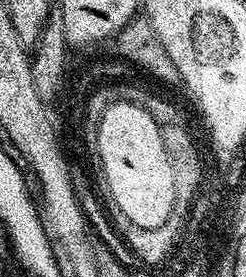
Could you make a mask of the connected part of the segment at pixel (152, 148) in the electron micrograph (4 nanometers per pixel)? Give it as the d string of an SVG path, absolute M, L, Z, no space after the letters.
M115 102L98 124L95 145L111 196L115 196L115 204L127 216L129 225L138 231L158 230L171 216L169 198L175 198L171 181L174 172L169 169L169 161L165 162L165 154L161 154L161 141L155 120L133 102Z

